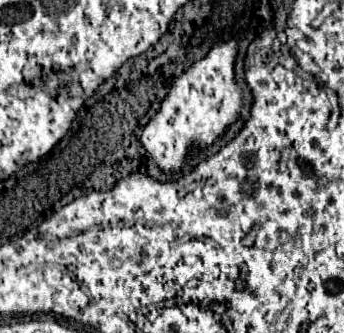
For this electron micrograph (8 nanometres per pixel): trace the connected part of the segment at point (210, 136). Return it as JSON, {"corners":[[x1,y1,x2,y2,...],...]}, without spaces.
{"corners":[[238,39,212,47,204,59,196,61,180,77,174,79,172,91,168,99,160,105,156,119,150,119,150,123,144,127,140,141,162,171,168,171,168,173,180,171,182,161,186,157,186,149,190,145,206,147,214,143,214,139,222,135,222,131,228,127,222,123,236,121,240,113,240,103,242,103,240,91,234,87,236,51,238,51]]}

